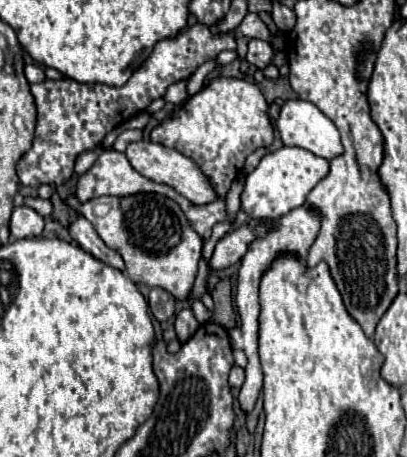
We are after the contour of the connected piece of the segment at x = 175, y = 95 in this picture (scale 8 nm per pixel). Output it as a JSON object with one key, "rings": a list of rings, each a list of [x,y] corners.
{"rings":[[[180,80],[178,84],[172,84],[170,88],[168,88],[168,92],[166,92],[166,96],[164,96],[164,100],[166,102],[170,102],[170,104],[182,104],[186,98],[188,98],[188,90],[186,90],[186,84],[188,84],[188,80]]]}

